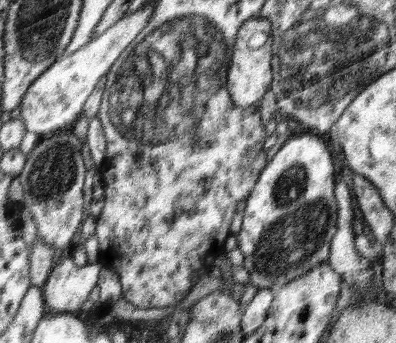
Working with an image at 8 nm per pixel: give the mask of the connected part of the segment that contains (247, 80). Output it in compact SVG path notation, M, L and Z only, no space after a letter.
M260 16L252 17L241 26L238 32L233 62L226 72L229 80L227 90L233 96L234 105L242 106L243 109L258 104L270 91L270 82L272 82L270 60L273 60L272 50L270 50L273 37L270 36L270 23Z

